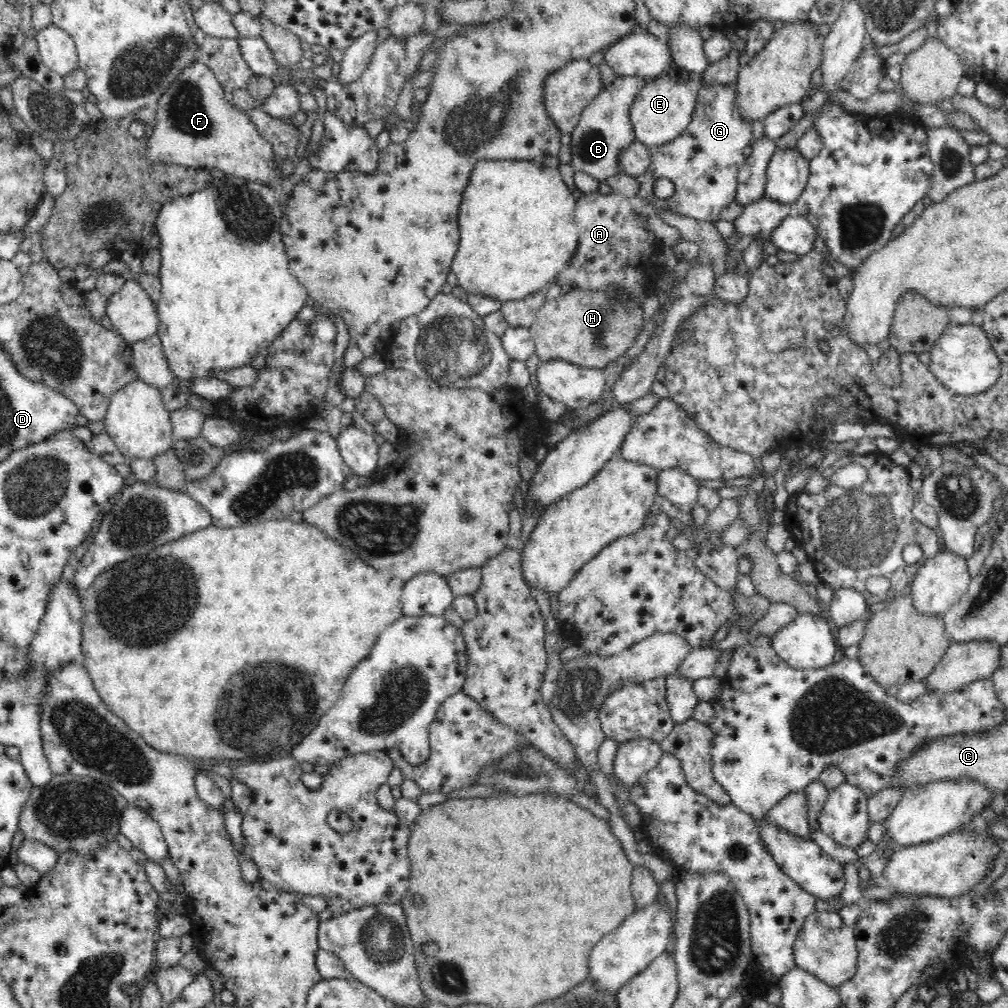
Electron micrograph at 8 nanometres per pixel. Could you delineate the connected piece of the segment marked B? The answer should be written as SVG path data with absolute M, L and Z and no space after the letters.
M617 77L584 108L578 124L571 132L572 168L586 172L599 181L606 181L612 178L612 175L616 176L622 172L621 155L635 141L635 132L630 120L630 106L640 90L646 86L645 81L642 77Z

